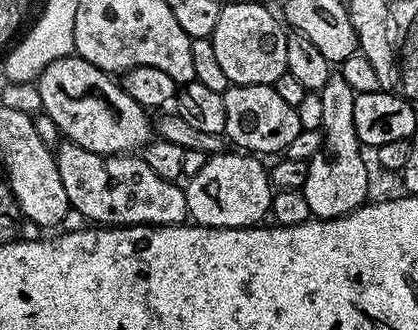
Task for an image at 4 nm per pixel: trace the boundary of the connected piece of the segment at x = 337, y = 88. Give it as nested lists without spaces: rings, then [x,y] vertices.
[[[336,71],[330,75],[318,94],[323,106],[320,128],[323,133],[323,150],[307,162],[305,185],[301,192],[308,202],[311,216],[336,219],[349,215],[365,204],[368,197],[368,169],[362,159],[362,146],[356,137],[353,120],[356,92],[344,80],[341,72]]]

